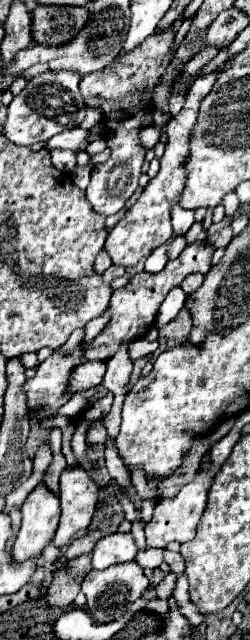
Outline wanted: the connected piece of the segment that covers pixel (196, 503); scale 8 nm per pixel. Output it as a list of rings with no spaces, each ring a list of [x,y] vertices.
[[[200,465],[200,469],[196,471],[194,479],[190,483],[186,483],[178,491],[176,497],[172,497],[172,499],[158,499],[158,503],[154,507],[152,519],[144,525],[146,543],[150,547],[162,547],[164,549],[170,541],[178,541],[178,543],[190,541],[196,535],[196,527],[198,527],[198,521],[200,521],[200,517],[204,513],[206,497],[208,497],[212,481],[214,481],[214,477],[208,473],[208,469],[204,465]]]

